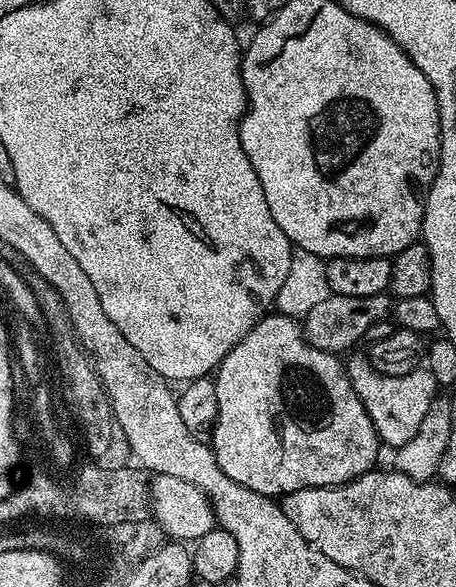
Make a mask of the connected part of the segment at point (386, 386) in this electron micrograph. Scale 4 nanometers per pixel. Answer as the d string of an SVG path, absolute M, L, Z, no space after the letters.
M366 354L354 356L350 361L347 359L344 367L352 390L356 390L368 418L372 418L372 426L379 441L385 447L387 444L390 450L404 446L404 442L408 442L416 435L416 430L420 430L424 417L428 414L428 406L432 406L435 396L440 392L440 385L429 368L419 366L416 370L399 376L380 374L380 370L370 365L370 357Z

